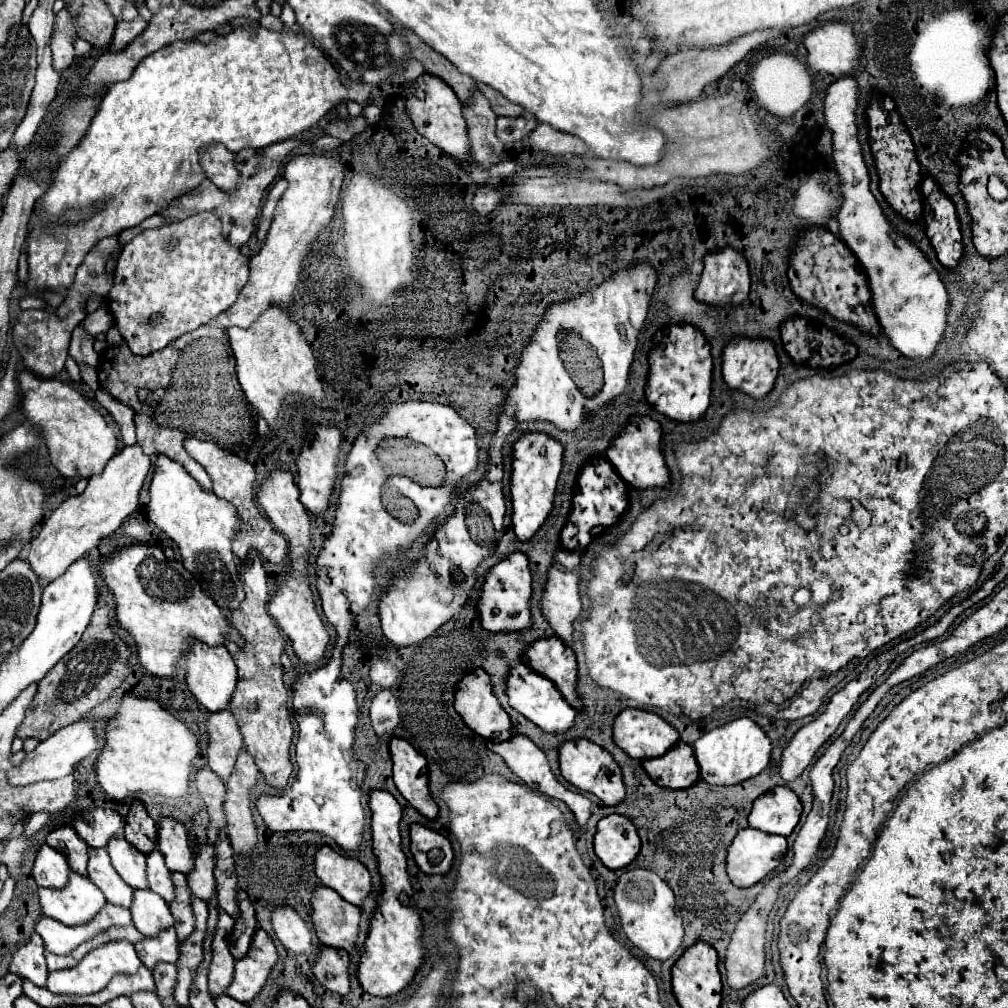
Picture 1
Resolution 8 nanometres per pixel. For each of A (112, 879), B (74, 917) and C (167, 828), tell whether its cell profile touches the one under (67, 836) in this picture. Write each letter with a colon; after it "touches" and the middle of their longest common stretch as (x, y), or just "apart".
A: touches (87, 862)
B: touches (78, 873)
C: apart

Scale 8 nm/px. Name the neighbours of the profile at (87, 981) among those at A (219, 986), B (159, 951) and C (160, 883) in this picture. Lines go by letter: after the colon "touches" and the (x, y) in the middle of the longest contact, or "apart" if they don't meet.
A: apart
B: touches (137, 954)
C: apart

